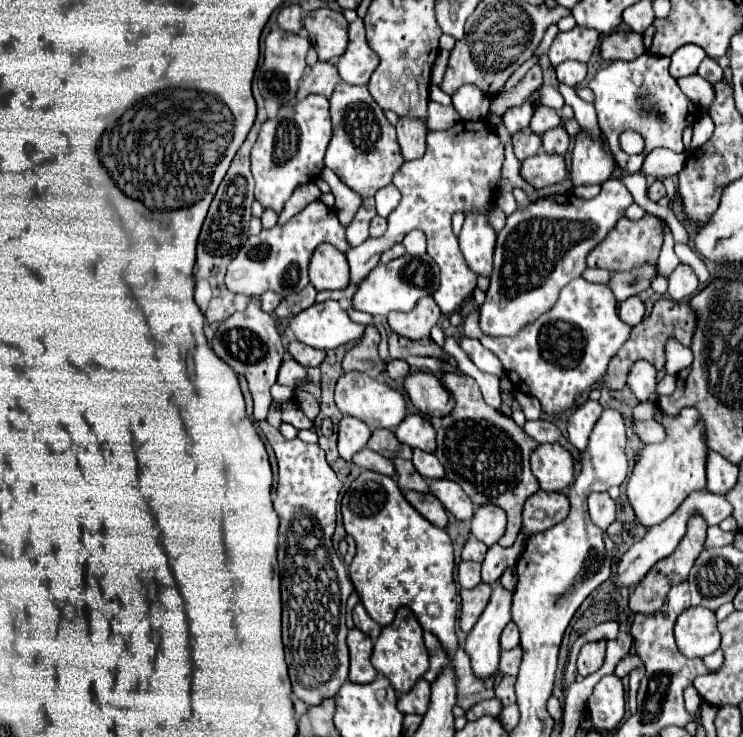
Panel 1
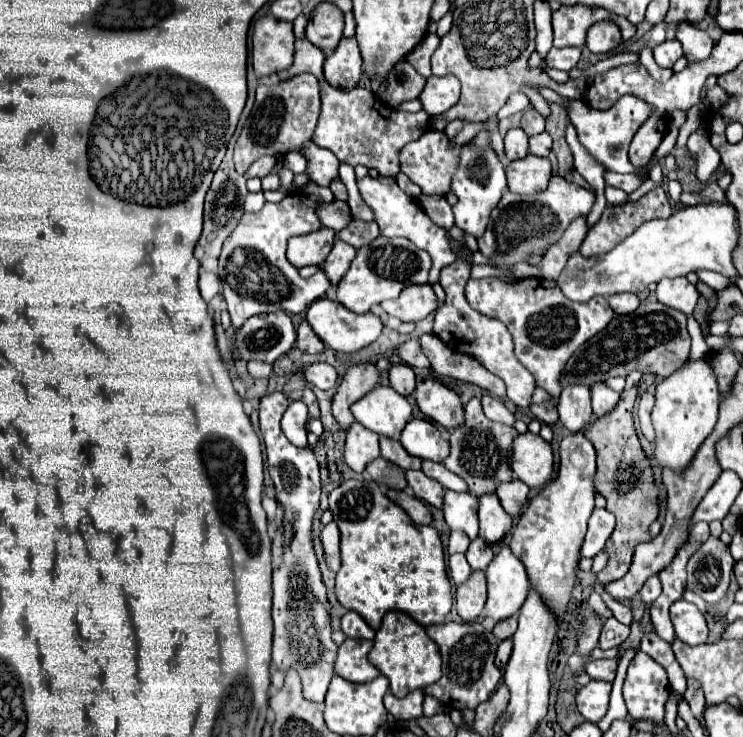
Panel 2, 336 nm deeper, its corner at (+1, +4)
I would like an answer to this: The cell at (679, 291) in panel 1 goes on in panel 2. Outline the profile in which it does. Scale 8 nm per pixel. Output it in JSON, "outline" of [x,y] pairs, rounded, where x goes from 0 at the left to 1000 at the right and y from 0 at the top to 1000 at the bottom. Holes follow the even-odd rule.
{"outline":[[[907,376],[907,379],[891,379],[886,381],[883,403],[888,411],[915,419],[918,425],[931,425],[937,406],[939,406],[939,392],[923,379],[923,376]]]}

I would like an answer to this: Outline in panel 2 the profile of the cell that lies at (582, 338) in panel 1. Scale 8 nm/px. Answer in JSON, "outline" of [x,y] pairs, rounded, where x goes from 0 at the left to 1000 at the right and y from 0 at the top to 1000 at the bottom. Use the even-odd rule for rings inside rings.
{"outline":[[[668,376],[633,379],[627,387],[627,406],[643,425],[676,436],[689,460],[694,487],[719,509],[721,522],[740,536],[754,536],[751,512],[764,484],[802,452],[808,452],[826,430],[813,403],[799,403],[791,411],[773,411],[759,403],[756,392],[738,379],[705,379],[694,387],[678,387]]]}

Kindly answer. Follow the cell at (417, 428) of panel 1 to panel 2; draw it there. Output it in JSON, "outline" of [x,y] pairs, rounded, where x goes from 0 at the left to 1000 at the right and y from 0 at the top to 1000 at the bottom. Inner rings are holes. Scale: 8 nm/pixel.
{"outline":[[[552,569],[549,577],[541,585],[538,601],[549,615],[565,620],[565,623],[579,623],[579,626],[598,626],[603,620],[603,598],[592,593],[590,579],[576,571],[576,569]]]}

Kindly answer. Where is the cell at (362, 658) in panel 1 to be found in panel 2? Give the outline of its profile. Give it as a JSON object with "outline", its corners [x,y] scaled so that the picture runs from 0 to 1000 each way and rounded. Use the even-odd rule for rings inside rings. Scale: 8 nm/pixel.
{"outline":[[[466,867],[455,881],[452,913],[474,927],[495,927],[511,916],[511,910],[495,897],[501,870]]]}

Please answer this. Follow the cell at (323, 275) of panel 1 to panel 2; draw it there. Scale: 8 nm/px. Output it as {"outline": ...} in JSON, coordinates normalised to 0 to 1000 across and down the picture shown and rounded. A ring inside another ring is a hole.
{"outline":[[[441,308],[425,313],[425,316],[415,316],[415,319],[404,319],[404,322],[393,322],[393,327],[388,327],[388,354],[396,362],[409,362],[409,360],[428,360],[433,362],[441,343],[447,341],[452,316]]]}

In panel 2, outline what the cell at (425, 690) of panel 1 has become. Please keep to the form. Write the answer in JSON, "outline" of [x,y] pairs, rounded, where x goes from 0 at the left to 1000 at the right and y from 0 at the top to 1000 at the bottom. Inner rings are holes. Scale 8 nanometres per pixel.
{"outline":[[[568,935],[549,940],[544,948],[530,946],[525,938],[517,943],[517,959],[522,962],[522,967],[528,967],[533,973],[533,978],[552,978],[552,976],[565,973],[568,970],[568,951],[571,951]]]}

